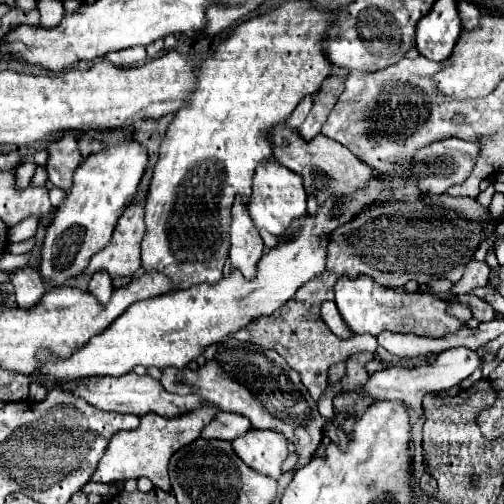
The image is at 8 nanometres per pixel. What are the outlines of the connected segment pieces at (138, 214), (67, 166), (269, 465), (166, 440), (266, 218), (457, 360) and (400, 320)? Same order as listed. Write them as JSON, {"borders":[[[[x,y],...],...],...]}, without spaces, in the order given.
{"borders":[[[[144,202],[130,204],[120,216],[110,244],[92,256],[90,266],[82,272],[82,280],[98,270],[106,270],[114,276],[134,276],[140,270],[140,242],[146,234]]],[[[62,136],[62,138],[54,140],[48,146],[48,162],[46,162],[48,180],[54,186],[62,188],[64,192],[70,190],[72,174],[80,162],[82,162],[82,156],[78,152],[74,136]]],[[[256,428],[232,440],[234,452],[246,466],[274,480],[282,474],[280,466],[288,456],[286,446],[288,444],[286,444],[286,438],[282,438],[282,434],[272,430],[256,430]]],[[[202,402],[200,408],[190,410],[186,414],[180,414],[178,418],[162,418],[158,414],[144,414],[138,430],[130,432],[118,432],[110,440],[106,454],[100,460],[100,466],[96,468],[92,480],[94,482],[116,482],[116,480],[130,480],[130,478],[140,478],[146,476],[152,480],[156,488],[170,490],[170,480],[168,480],[168,460],[170,456],[180,450],[182,446],[194,442],[200,438],[202,428],[220,412],[220,408],[212,402]]],[[[276,160],[262,162],[254,172],[248,210],[258,230],[268,230],[274,236],[282,236],[294,218],[302,218],[306,214],[306,190],[302,184],[302,176],[294,174],[292,170],[278,164]]],[[[450,348],[442,354],[438,354],[438,358],[430,364],[424,364],[420,368],[386,368],[386,370],[380,370],[378,374],[372,374],[368,378],[368,384],[362,388],[366,390],[372,398],[376,400],[388,400],[388,398],[394,398],[394,400],[402,400],[404,404],[408,404],[412,408],[413,414],[422,416],[422,398],[424,394],[428,392],[442,392],[442,390],[448,390],[448,388],[454,388],[458,386],[462,380],[466,380],[474,370],[478,370],[482,366],[482,358],[468,350],[468,348]]],[[[342,276],[336,282],[334,292],[336,292],[336,306],[354,334],[376,336],[384,330],[390,330],[390,332],[414,332],[418,336],[440,338],[454,330],[466,328],[464,322],[458,322],[446,312],[446,302],[434,294],[406,292],[402,286],[386,288],[366,276],[356,276],[356,278]]]]}

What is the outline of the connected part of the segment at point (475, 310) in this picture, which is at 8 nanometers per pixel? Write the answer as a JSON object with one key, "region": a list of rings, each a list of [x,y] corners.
{"region":[[[462,294],[462,296],[456,296],[460,302],[468,302],[472,306],[472,314],[478,322],[490,322],[496,318],[496,312],[490,304],[486,304],[484,300],[476,298],[476,296],[468,296],[468,294]]]}

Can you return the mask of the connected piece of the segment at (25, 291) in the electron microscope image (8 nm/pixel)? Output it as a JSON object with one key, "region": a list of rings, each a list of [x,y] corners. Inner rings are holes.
{"region":[[[30,266],[8,272],[8,276],[16,288],[16,302],[20,308],[34,306],[34,302],[38,302],[38,298],[42,298],[42,294],[46,292],[38,270],[34,270]]]}

